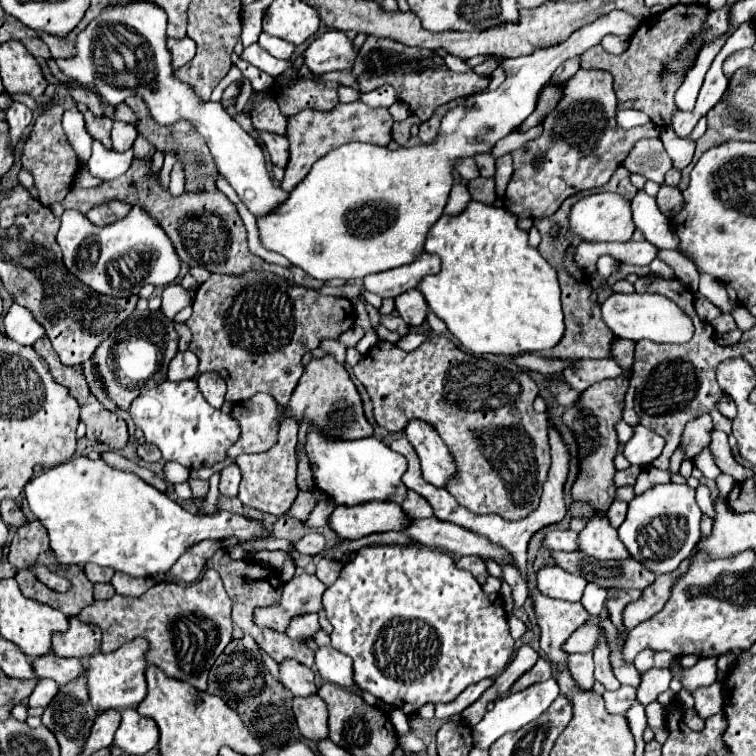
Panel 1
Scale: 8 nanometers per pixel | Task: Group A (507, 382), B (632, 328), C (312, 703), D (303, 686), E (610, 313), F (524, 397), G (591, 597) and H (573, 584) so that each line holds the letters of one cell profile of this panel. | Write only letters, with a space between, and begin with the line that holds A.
A F
B E
C
D
G
H

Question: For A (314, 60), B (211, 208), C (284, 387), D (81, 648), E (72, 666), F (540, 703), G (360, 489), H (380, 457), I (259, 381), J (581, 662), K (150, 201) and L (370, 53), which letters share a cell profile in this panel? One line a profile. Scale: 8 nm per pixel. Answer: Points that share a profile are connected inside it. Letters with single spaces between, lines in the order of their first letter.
A
B K
C I
D
E
F
G H
J
L

